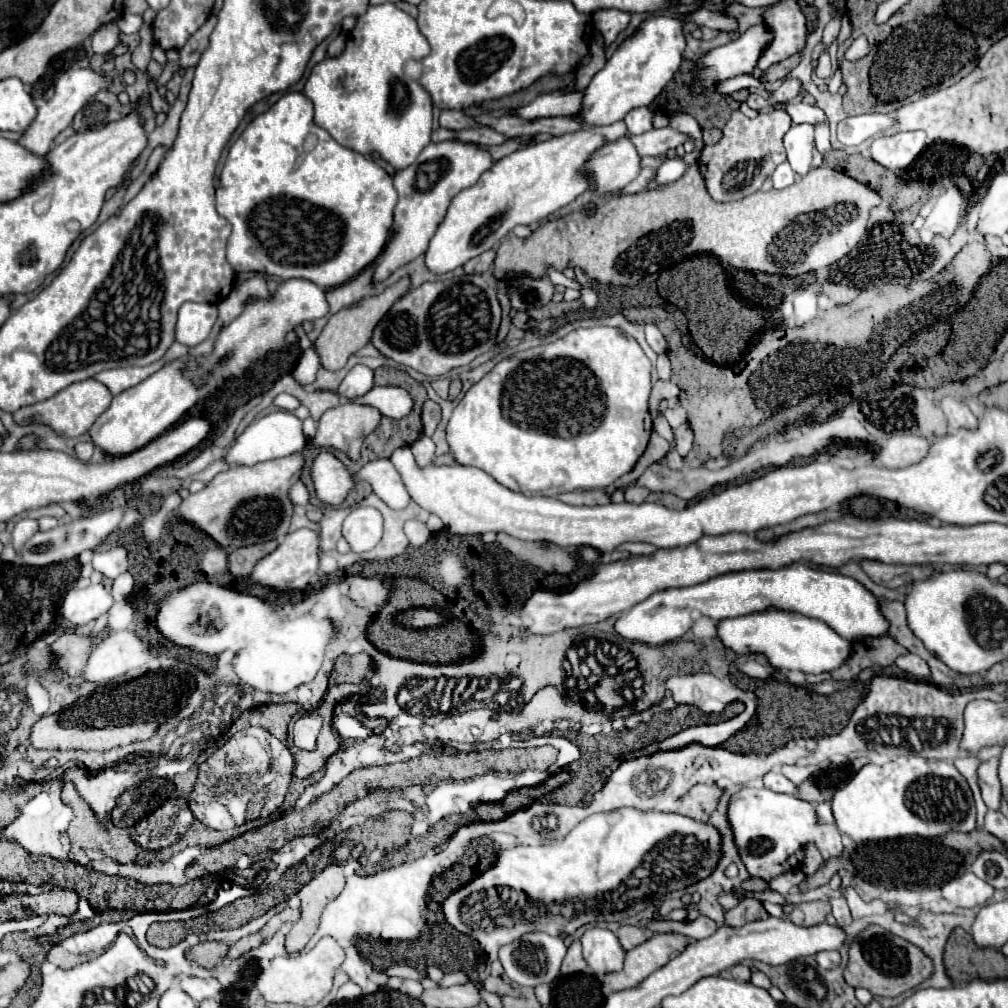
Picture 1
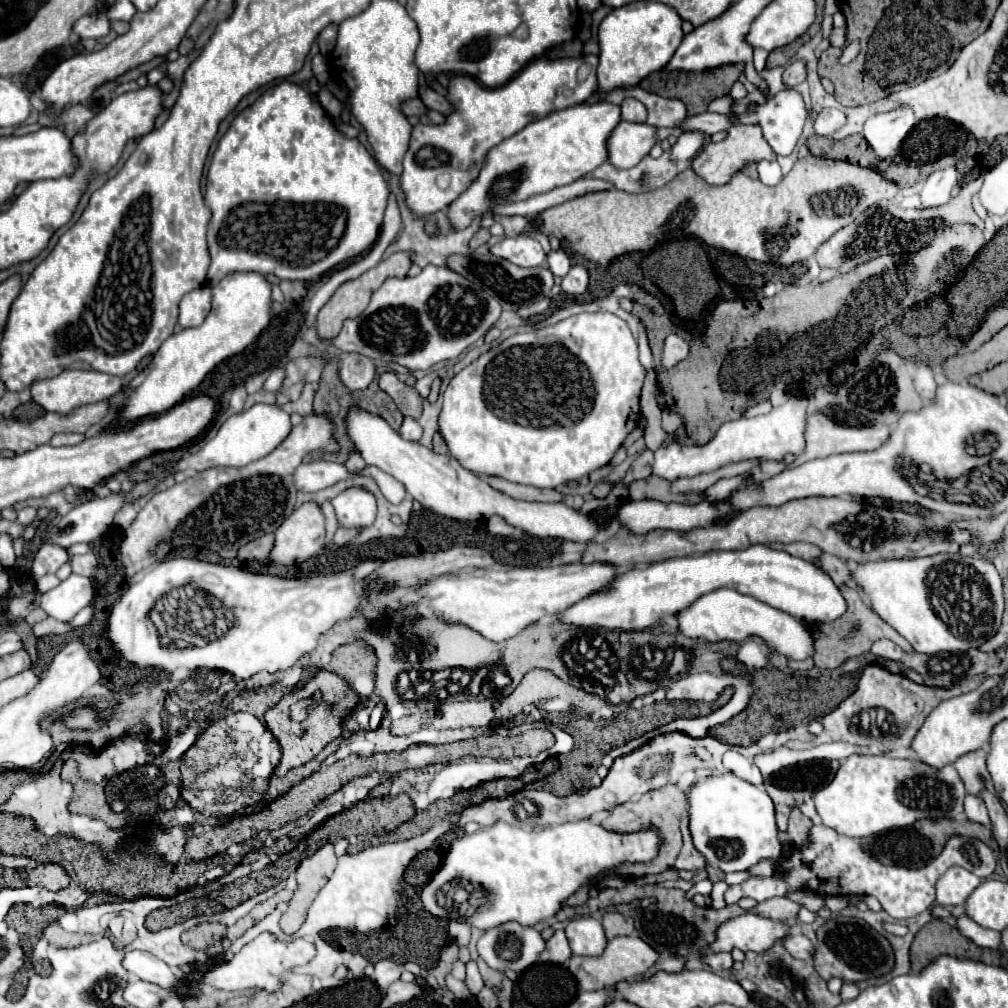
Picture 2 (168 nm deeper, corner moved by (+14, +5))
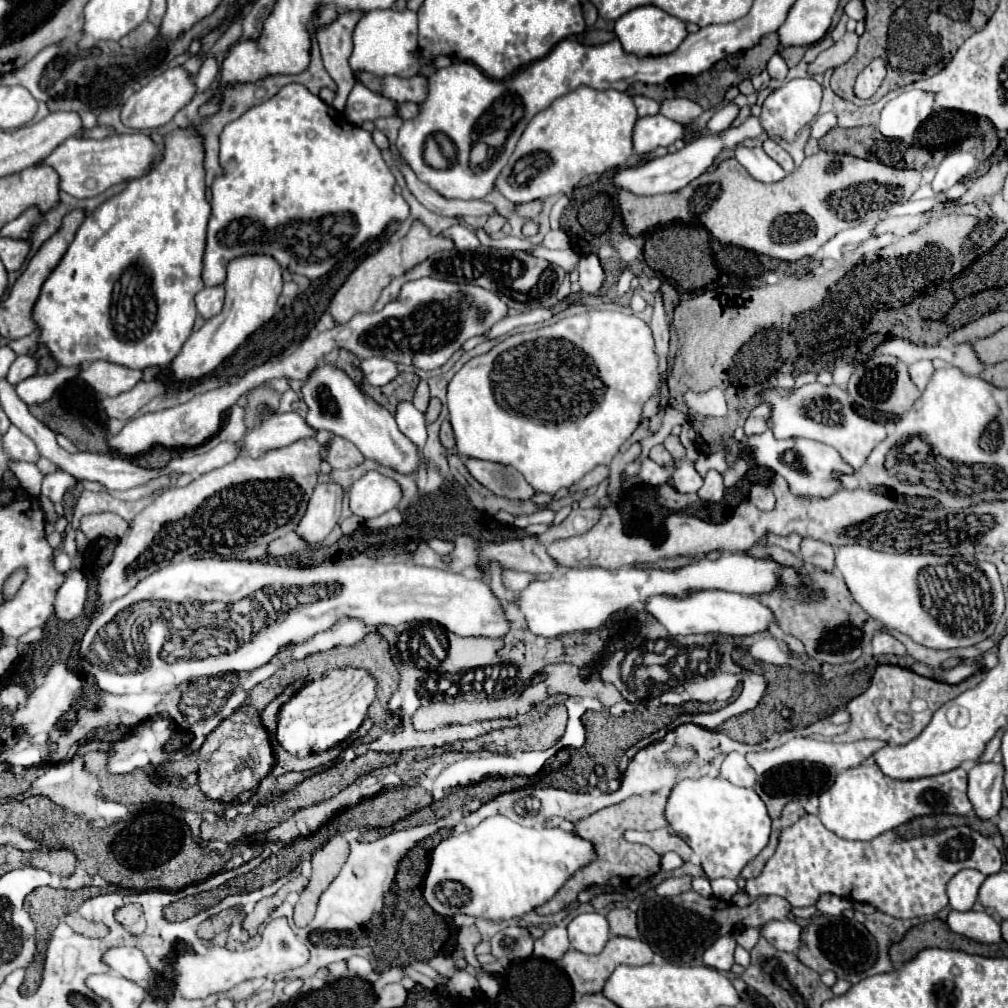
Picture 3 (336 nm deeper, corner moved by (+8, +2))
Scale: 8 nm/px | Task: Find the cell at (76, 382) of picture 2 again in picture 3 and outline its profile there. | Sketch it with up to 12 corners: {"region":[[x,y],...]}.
{"region":[[92,362],[78,378],[100,396],[132,390],[140,370]]}

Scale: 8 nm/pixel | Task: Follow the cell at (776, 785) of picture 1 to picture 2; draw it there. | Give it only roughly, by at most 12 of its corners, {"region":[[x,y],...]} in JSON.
{"region":[[738,751],[724,755],[724,767],[736,777],[762,785],[762,775],[752,759]]}

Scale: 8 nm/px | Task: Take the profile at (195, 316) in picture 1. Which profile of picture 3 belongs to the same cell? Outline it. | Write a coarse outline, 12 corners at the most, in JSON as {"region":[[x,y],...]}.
{"region":[[222,286],[204,288],[196,294],[196,310],[212,318],[224,306]]}

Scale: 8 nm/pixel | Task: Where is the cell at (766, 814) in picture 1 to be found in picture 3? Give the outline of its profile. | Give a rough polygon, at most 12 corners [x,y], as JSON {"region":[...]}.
{"region":[[720,776],[676,784],[672,832],[710,880],[736,880],[772,832],[762,798]]}

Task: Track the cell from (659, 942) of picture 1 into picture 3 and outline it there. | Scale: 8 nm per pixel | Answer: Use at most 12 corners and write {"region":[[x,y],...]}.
{"region":[[612,936],[588,956],[562,958],[576,996],[604,990],[616,966],[644,966],[654,952],[646,942]]}

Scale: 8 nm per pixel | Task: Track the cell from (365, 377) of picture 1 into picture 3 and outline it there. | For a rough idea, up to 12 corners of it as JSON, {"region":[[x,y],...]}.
{"region":[[388,358],[360,362],[364,382],[384,386],[398,368]]}

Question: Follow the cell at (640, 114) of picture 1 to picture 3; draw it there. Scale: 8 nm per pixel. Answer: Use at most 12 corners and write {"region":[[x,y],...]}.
{"region":[[634,96],[638,116],[654,116],[660,110],[656,100]]}

